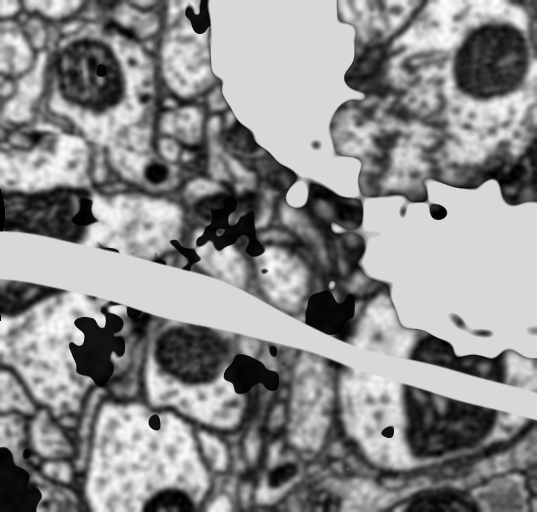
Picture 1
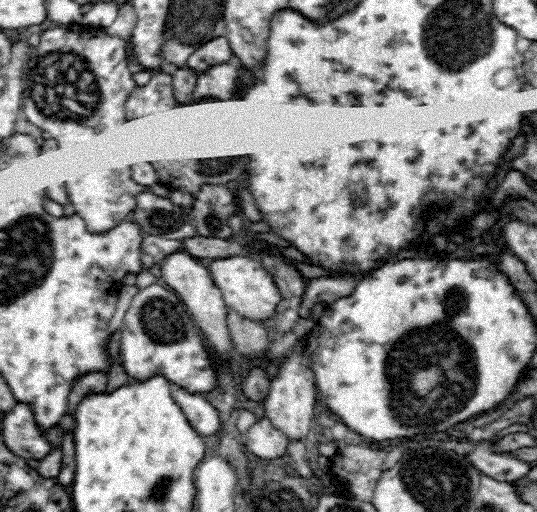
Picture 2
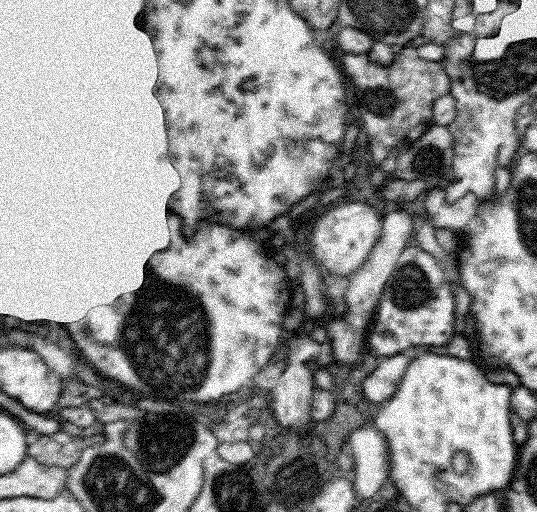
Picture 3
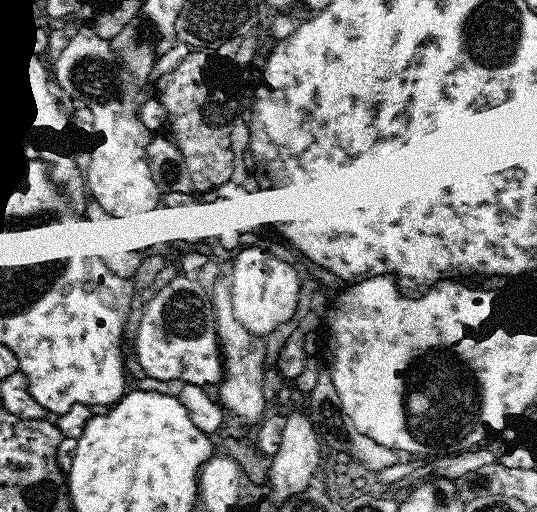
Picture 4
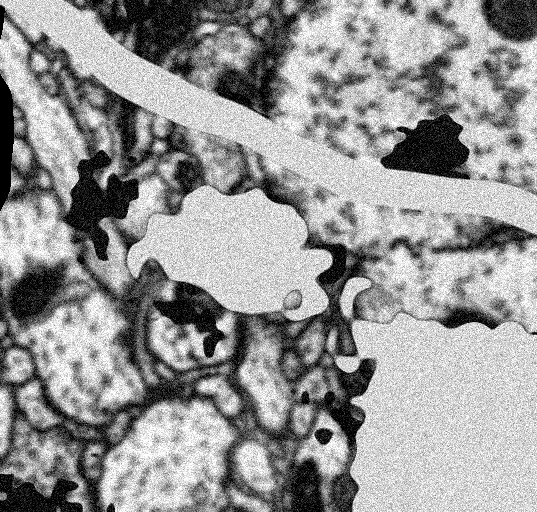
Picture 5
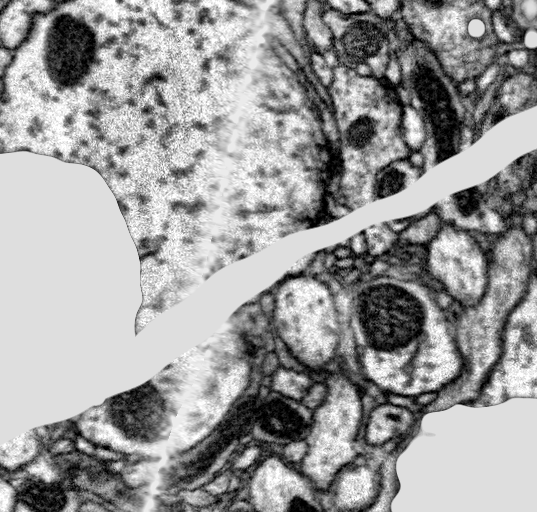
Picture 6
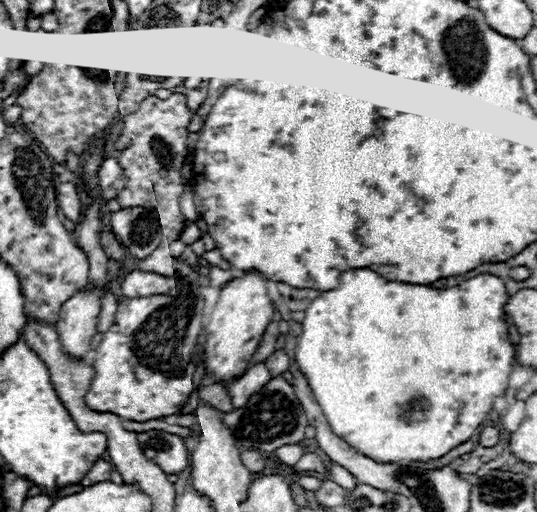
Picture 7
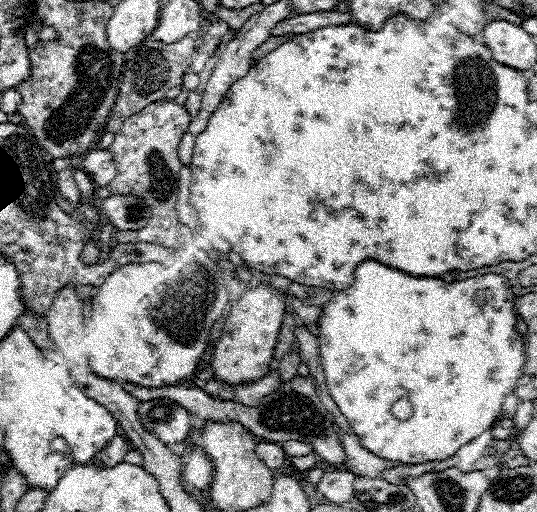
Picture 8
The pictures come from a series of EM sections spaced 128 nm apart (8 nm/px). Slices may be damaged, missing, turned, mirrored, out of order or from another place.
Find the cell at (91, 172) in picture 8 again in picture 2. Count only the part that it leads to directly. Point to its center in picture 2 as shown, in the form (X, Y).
(144, 173)

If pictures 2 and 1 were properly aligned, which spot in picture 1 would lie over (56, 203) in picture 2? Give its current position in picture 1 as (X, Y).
(97, 181)

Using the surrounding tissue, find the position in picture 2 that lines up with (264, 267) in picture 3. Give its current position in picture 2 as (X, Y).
(326, 326)

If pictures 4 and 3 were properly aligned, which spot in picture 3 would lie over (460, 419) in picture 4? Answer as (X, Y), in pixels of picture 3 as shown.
(151, 373)

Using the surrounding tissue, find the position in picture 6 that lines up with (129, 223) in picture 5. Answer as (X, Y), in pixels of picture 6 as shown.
(466, 255)

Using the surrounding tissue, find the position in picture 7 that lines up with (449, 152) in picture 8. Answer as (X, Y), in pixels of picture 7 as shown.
(436, 158)

